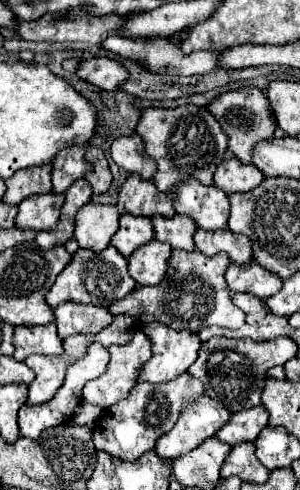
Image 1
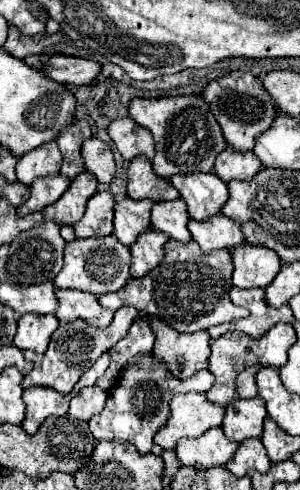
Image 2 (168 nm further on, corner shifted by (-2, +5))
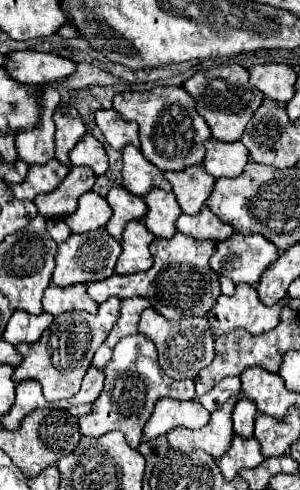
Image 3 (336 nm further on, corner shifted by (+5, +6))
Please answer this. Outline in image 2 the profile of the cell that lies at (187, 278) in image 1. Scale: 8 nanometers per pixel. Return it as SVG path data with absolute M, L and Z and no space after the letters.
M168 240L164 252L164 260L148 276L128 280L128 286L122 286L112 294L100 294L98 302L108 310L134 306L140 312L168 322L168 326L178 332L206 330L208 326L232 322L232 318L244 316L244 310L240 310L240 306L232 306L228 298L234 270L228 250L214 250L206 254L194 240L188 244Z

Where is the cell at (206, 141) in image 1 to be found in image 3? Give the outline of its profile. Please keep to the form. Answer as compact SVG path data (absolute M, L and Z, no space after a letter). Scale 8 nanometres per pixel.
M155 87L143 93L117 93L113 107L125 121L139 123L139 139L143 155L161 171L181 171L201 165L205 159L205 141L211 139L211 129L197 113L193 97L183 87Z

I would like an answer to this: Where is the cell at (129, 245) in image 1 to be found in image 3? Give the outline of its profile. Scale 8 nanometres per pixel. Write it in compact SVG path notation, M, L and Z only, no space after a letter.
M113 187L105 199L107 199L109 207L113 209L113 217L109 219L105 229L111 237L115 237L119 241L121 233L129 221L137 221L137 219L145 217L147 205L143 203L143 197L137 197L133 193L125 191L123 187Z

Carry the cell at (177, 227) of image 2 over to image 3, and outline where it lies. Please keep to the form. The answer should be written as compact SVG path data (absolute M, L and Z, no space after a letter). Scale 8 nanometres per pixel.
M153 189L145 197L145 203L149 207L149 211L143 219L145 227L151 233L155 233L157 237L163 237L163 239L173 237L177 233L175 221L181 215L181 207L179 207L175 195L167 193L167 191L161 191L161 189Z

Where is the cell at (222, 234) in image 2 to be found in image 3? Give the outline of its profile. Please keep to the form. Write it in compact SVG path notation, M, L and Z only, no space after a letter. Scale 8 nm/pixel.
M203 207L199 215L191 217L191 215L181 215L175 223L177 231L179 233L185 233L193 239L199 239L199 241L225 241L233 235L233 229L229 225L225 225L223 221L219 221L211 211L209 207Z

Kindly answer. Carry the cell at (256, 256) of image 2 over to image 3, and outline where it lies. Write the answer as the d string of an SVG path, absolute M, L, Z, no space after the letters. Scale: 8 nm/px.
M235 233L231 239L217 243L215 253L211 257L211 267L229 277L235 285L247 283L257 285L265 269L279 257L277 247L271 245L261 235L239 235Z

